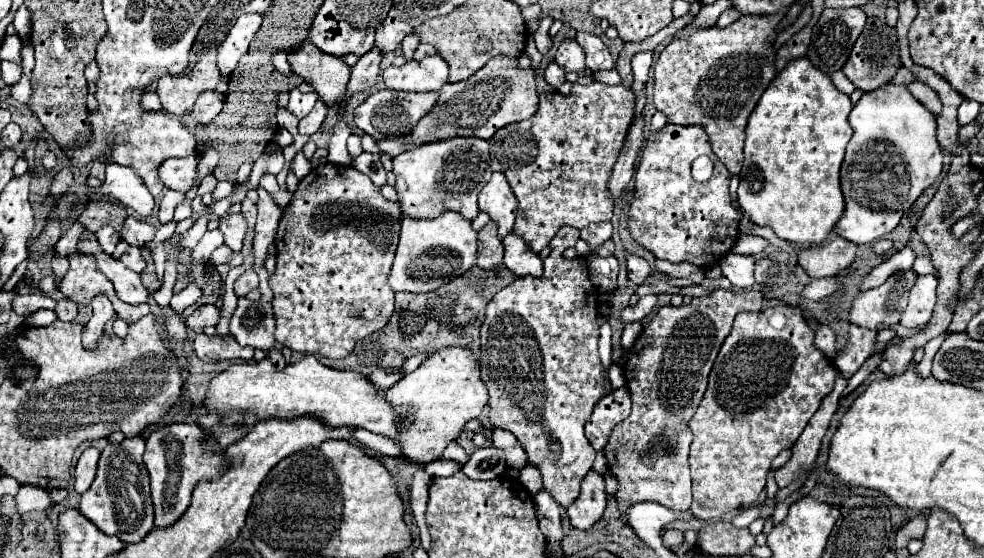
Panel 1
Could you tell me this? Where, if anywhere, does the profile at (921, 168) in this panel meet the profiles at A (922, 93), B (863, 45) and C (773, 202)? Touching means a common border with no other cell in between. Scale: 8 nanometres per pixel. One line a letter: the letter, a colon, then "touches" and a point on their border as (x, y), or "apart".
A: touches (919, 101)
B: touches (877, 87)
C: touches (841, 165)

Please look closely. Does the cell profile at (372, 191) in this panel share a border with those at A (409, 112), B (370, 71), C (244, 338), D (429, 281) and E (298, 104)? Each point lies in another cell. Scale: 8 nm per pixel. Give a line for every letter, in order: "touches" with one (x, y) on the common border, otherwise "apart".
A: apart
B: apart
C: touches (275, 321)
D: touches (393, 258)
E: apart

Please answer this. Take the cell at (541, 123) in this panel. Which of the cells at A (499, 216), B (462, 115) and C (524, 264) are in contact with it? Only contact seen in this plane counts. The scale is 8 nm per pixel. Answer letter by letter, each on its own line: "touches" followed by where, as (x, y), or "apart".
A: touches (512, 193)
B: touches (517, 121)
C: touches (524, 242)

